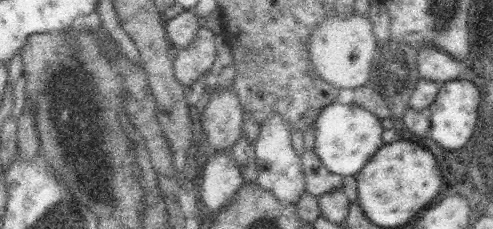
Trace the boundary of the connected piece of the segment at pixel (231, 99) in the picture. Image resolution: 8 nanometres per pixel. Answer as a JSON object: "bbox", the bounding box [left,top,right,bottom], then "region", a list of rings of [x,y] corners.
{"bbox":[202,86,245,151],"region":[[[233,86],[218,87],[202,113],[202,127],[214,151],[231,151],[243,134],[245,113]]]}

